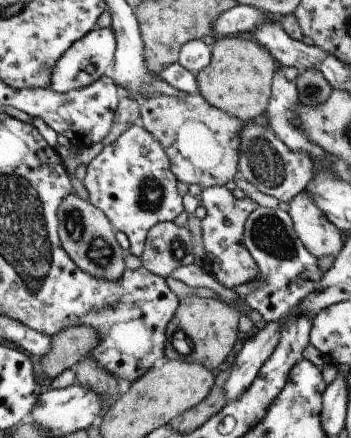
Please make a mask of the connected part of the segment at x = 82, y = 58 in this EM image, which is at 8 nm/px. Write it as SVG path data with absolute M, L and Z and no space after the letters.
M96 27L85 37L81 37L64 55L61 55L57 65L53 67L51 83L48 89L55 89L58 93L66 93L72 90L88 87L97 79L105 76L105 70L113 65L116 53L117 39L111 27L101 29Z

